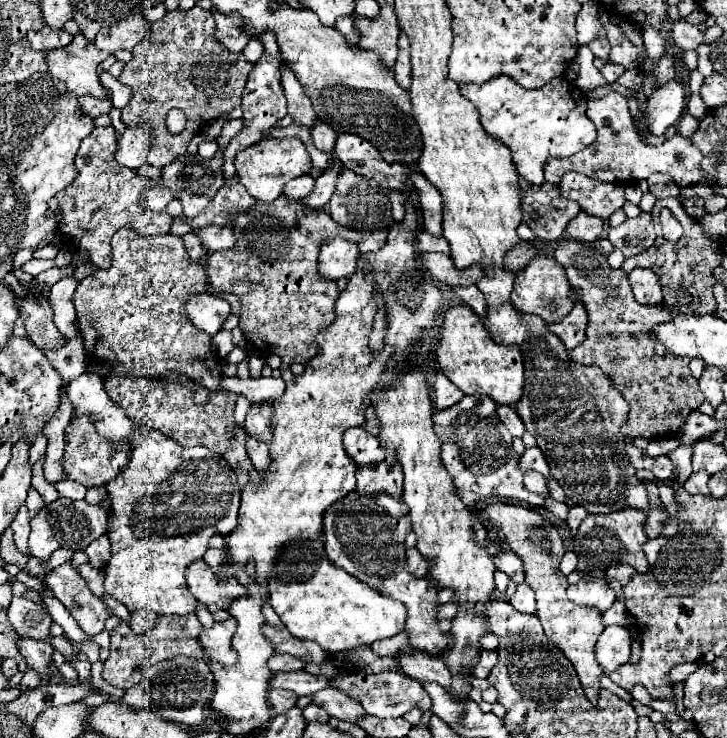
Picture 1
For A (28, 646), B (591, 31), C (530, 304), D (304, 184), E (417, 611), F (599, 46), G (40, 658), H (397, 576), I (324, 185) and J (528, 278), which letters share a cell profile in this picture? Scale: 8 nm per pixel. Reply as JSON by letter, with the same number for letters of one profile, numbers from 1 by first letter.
{"A":1,"B":2,"C":3,"D":4,"E":5,"F":6,"G":1,"H":5,"I":7,"J":3}

